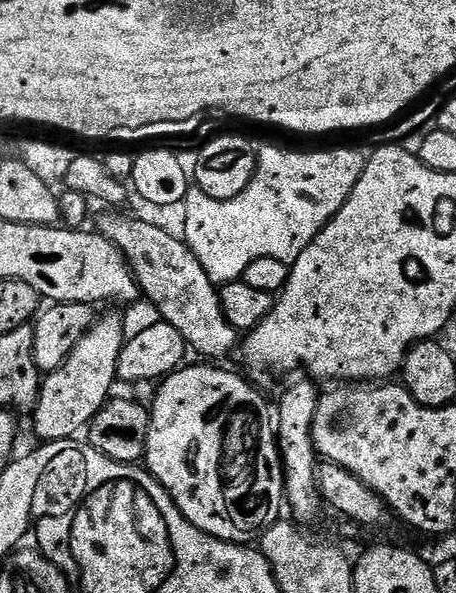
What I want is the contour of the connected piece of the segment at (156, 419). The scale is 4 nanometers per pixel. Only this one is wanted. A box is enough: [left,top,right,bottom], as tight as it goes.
[143,364,285,544]

